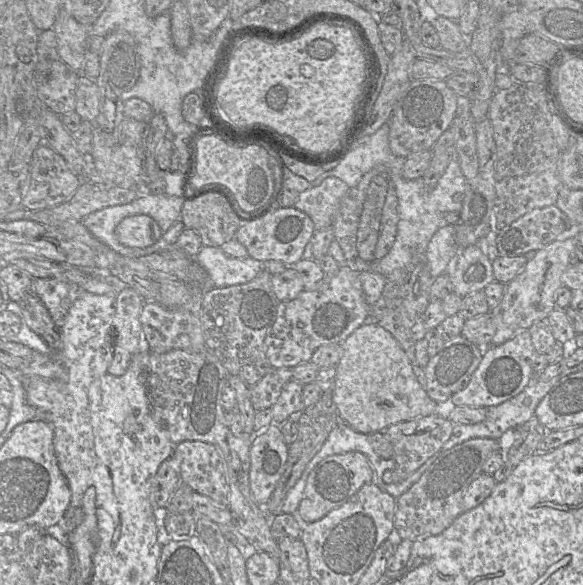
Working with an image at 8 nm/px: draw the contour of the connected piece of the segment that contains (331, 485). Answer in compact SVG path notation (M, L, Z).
M359 451L331 455L319 462L307 478L298 513L306 523L318 521L341 506L365 484L373 480L373 467Z

